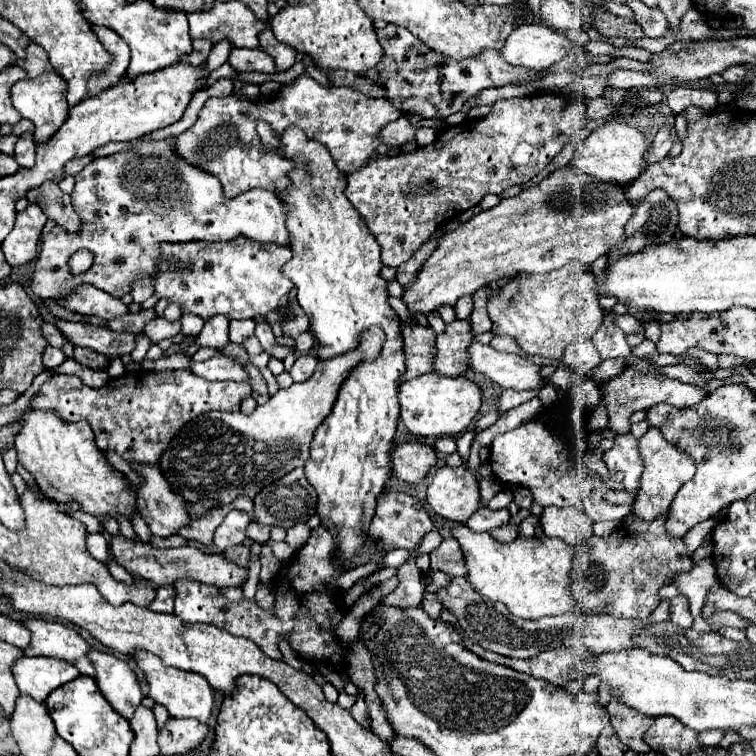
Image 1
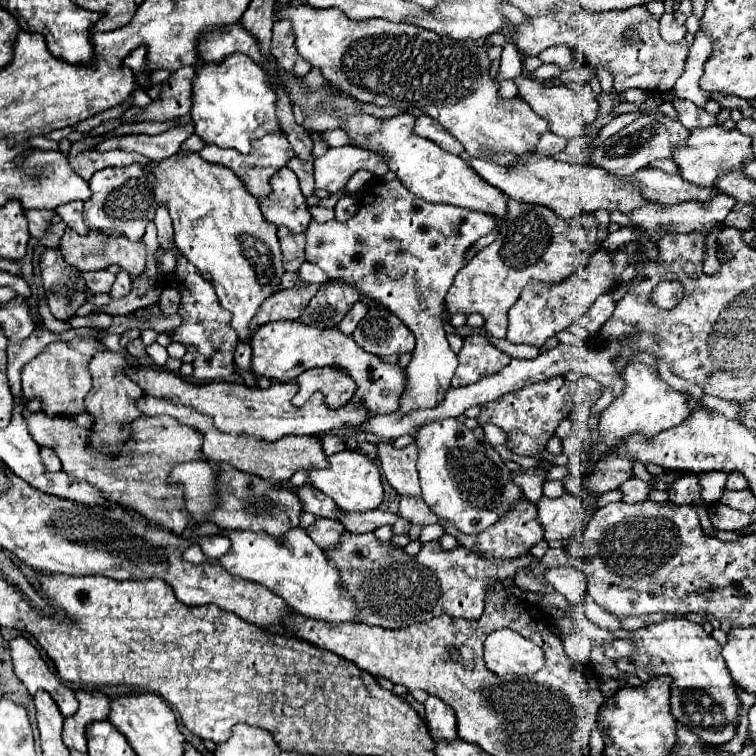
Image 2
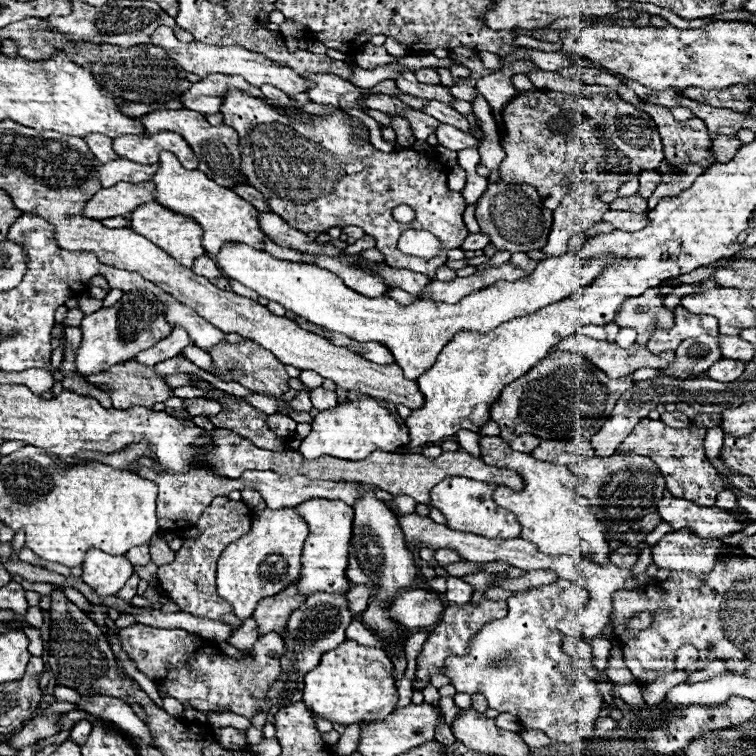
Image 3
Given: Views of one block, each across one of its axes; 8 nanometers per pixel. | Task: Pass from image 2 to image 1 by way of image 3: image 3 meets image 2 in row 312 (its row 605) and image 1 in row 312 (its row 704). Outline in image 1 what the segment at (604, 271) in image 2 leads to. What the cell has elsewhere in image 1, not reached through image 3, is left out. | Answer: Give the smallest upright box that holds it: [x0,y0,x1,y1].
[488,266,604,360]

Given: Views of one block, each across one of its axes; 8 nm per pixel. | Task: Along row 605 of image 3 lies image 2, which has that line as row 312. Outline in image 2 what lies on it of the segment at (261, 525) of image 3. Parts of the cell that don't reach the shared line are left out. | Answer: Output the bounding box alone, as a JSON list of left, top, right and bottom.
[148,154,284,342]

